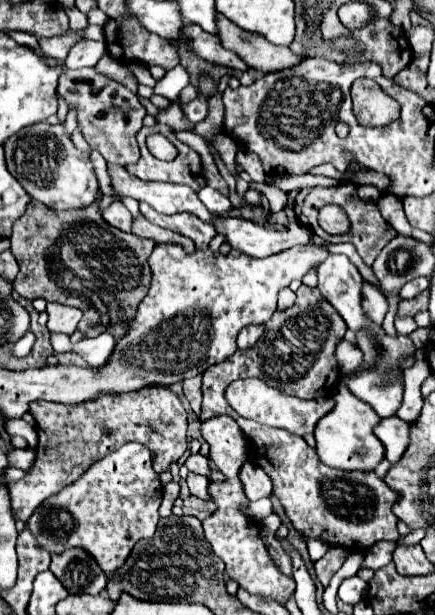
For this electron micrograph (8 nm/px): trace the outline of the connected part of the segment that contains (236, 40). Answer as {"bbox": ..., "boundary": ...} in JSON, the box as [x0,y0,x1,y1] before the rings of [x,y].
{"bbox":[219,16,303,74],"boundary":[[[219,16],[219,38],[227,50],[239,54],[251,68],[267,74],[267,72],[281,72],[283,68],[293,68],[303,60],[295,56],[287,46],[275,46],[269,40],[263,40],[259,34],[245,32],[231,24],[225,16]]]}

